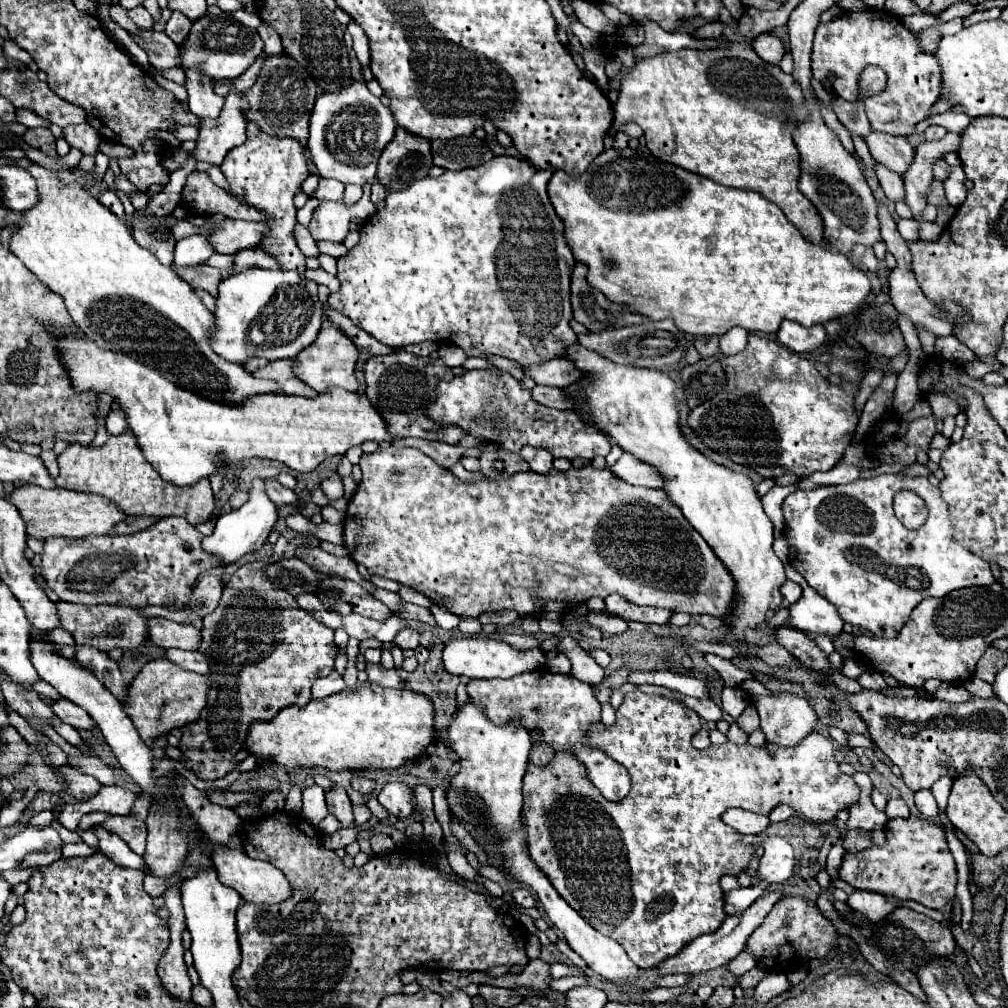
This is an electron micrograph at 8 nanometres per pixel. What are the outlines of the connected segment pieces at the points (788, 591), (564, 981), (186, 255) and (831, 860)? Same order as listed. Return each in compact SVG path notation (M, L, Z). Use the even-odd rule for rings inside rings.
M786 581L786 583L780 587L780 593L784 595L784 599L786 599L788 603L796 603L796 599L800 599L800 595L802 595L802 587L800 587L798 583L794 583L794 581Z
M585 975L580 977L569 976L556 979L550 983L550 987L556 991L565 993L575 986L583 986L588 983L587 977Z
M190 235L190 237L180 239L176 243L174 267L192 267L192 265L200 265L200 263L208 261L210 255L216 253L208 245L210 245L210 241L206 239L206 235Z
M840 840L829 852L826 860L826 871L832 880L838 879L838 868L841 864L845 851Z

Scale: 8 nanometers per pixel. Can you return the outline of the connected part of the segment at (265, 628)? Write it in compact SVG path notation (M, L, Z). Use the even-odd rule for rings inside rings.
M270 557L242 565L232 575L230 583L224 587L218 607L204 617L202 645L198 651L208 655L208 661L212 663L208 679L214 687L210 687L208 703L200 719L190 725L184 725L180 737L180 749L190 761L190 769L204 781L216 781L236 771L240 763L234 763L232 755L236 755L244 747L250 725L254 721L274 719L284 707L304 707L312 699L312 681L318 677L326 677L334 669L334 657L338 653L338 647L334 643L334 631L312 619L312 615L308 615L300 607L296 607L292 595L288 595L286 591L276 591L272 583L268 583L264 575L264 567L268 563L272 563Z

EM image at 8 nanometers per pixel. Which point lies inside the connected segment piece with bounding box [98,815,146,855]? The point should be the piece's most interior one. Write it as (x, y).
(133, 831)

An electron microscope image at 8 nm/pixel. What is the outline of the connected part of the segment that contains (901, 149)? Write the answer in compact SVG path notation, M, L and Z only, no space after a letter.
M870 131L864 137L870 155L878 161L884 163L888 169L904 175L904 167L908 167L908 163L912 163L912 155L914 155L914 147L904 139L904 137L894 137L888 133L876 133Z

